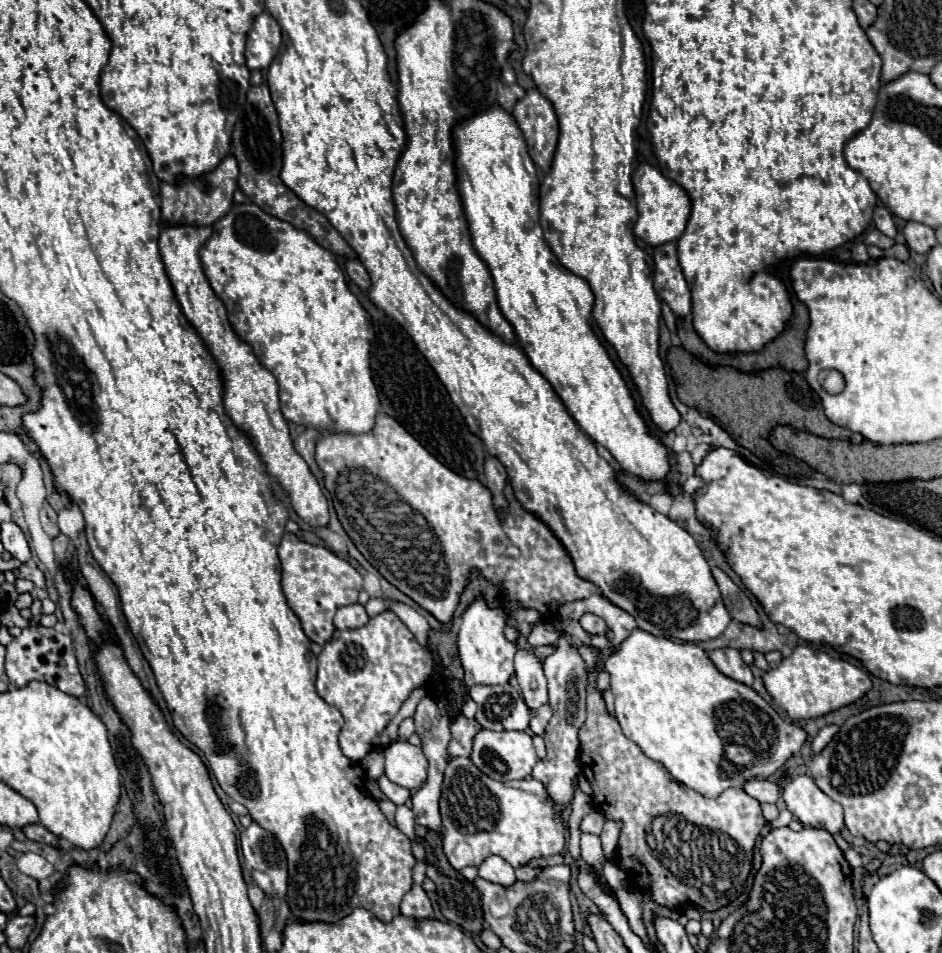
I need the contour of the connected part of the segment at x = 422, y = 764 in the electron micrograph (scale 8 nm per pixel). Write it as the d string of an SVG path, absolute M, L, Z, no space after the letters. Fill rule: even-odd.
M396 741L384 749L386 755L386 777L410 791L418 789L426 781L428 759L420 747L408 741Z

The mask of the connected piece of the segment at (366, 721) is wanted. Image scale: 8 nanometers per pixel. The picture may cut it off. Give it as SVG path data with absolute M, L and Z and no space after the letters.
M392 611L372 617L360 629L334 631L318 655L316 691L344 717L340 731L342 753L352 761L362 761L378 745L380 731L398 713L410 693L418 687L428 687L430 679L438 673L434 653L422 647Z

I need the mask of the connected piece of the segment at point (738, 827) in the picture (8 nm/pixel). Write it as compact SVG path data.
M590 671L588 675L588 719L580 727L580 763L588 783L594 789L594 809L602 809L610 819L618 819L624 823L618 841L620 857L638 857L646 869L646 873L640 871L638 875L630 875L630 871L634 871L632 865L628 865L626 861L622 863L622 869L626 869L632 887L650 889L654 901L670 909L680 909L688 903L694 903L698 909L706 911L716 911L742 893L744 881L750 873L752 847L766 825L760 803L740 787L726 789L718 797L704 797L686 785L678 787L678 781L670 777L666 767L658 761L648 759L642 749L622 733L618 721L606 713L604 699L596 689L594 671Z

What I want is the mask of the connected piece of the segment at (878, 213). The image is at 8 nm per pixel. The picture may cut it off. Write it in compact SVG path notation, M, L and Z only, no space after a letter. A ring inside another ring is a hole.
M876 207L874 209L874 223L884 235L888 235L892 239L896 237L896 225L892 221L892 213L886 207Z

